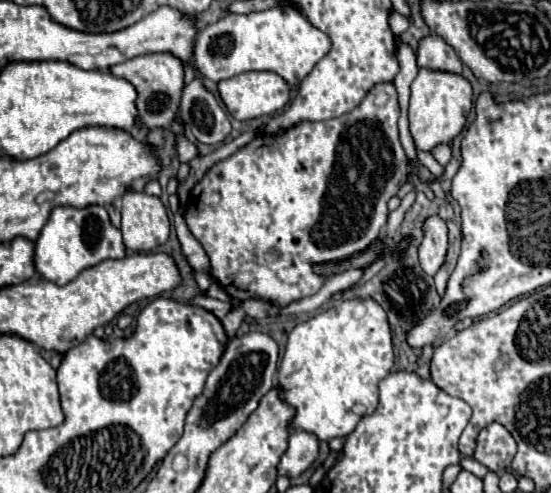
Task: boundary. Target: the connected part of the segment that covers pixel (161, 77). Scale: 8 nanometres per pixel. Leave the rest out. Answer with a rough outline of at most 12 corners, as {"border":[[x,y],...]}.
{"border":[[149,53],[111,67],[137,91],[143,129],[169,127],[179,161],[197,157],[175,123],[183,61]]}

